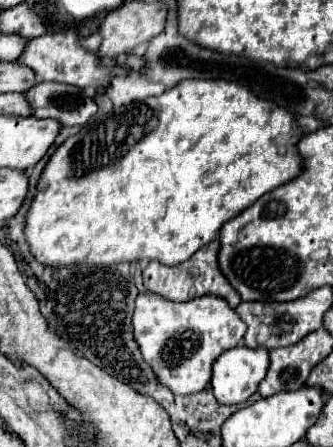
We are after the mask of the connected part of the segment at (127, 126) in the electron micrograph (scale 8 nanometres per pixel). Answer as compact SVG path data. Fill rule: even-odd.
M185 80L185 84L177 84L177 88L165 90L161 96L145 98L143 102L133 102L119 110L95 116L81 128L81 132L67 138L61 146L55 148L45 170L41 172L41 178L37 182L37 194L33 196L29 212L25 216L27 246L37 264L51 268L65 268L75 264L111 268L115 264L135 262L135 260L157 260L165 266L177 266L189 260L201 246L213 242L219 234L219 228L227 220L241 214L259 196L275 190L277 186L285 184L287 180L295 178L301 172L299 170L301 158L297 156L297 142L301 136L303 130L295 124L295 118L289 110L259 100L247 88L237 84L225 84L223 80Z

